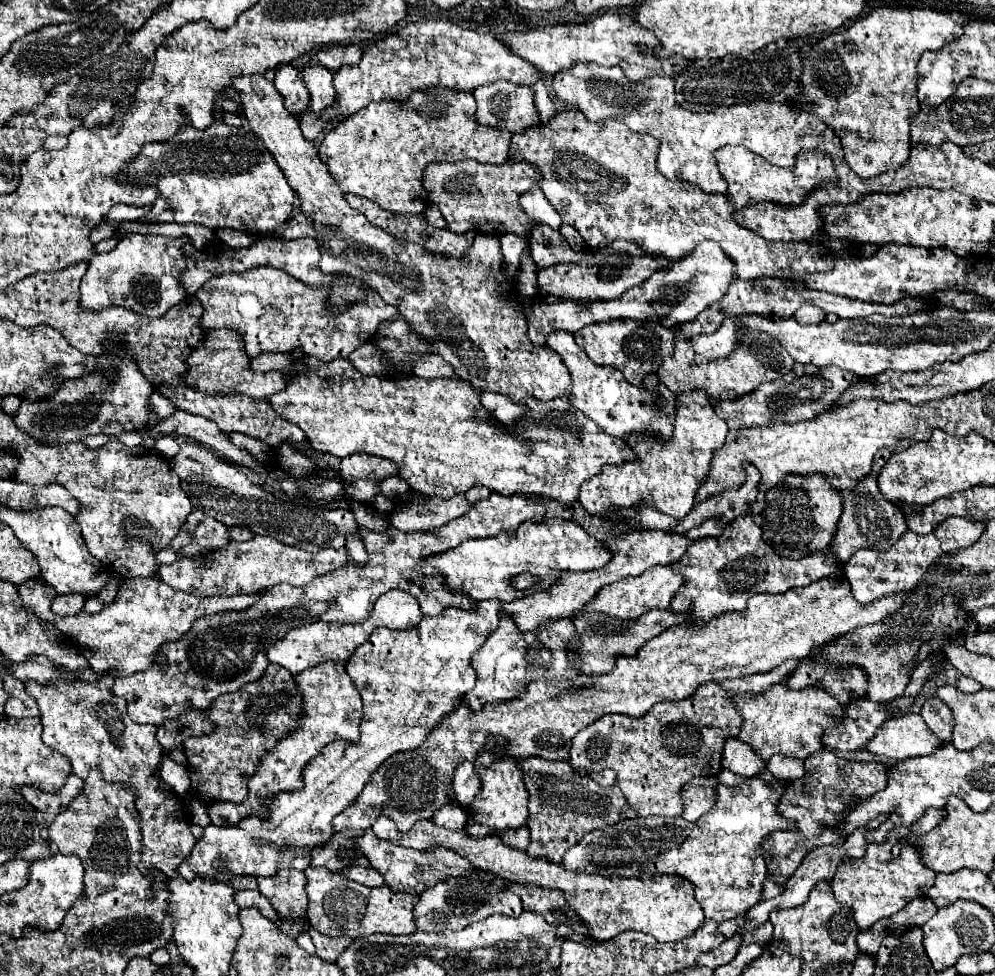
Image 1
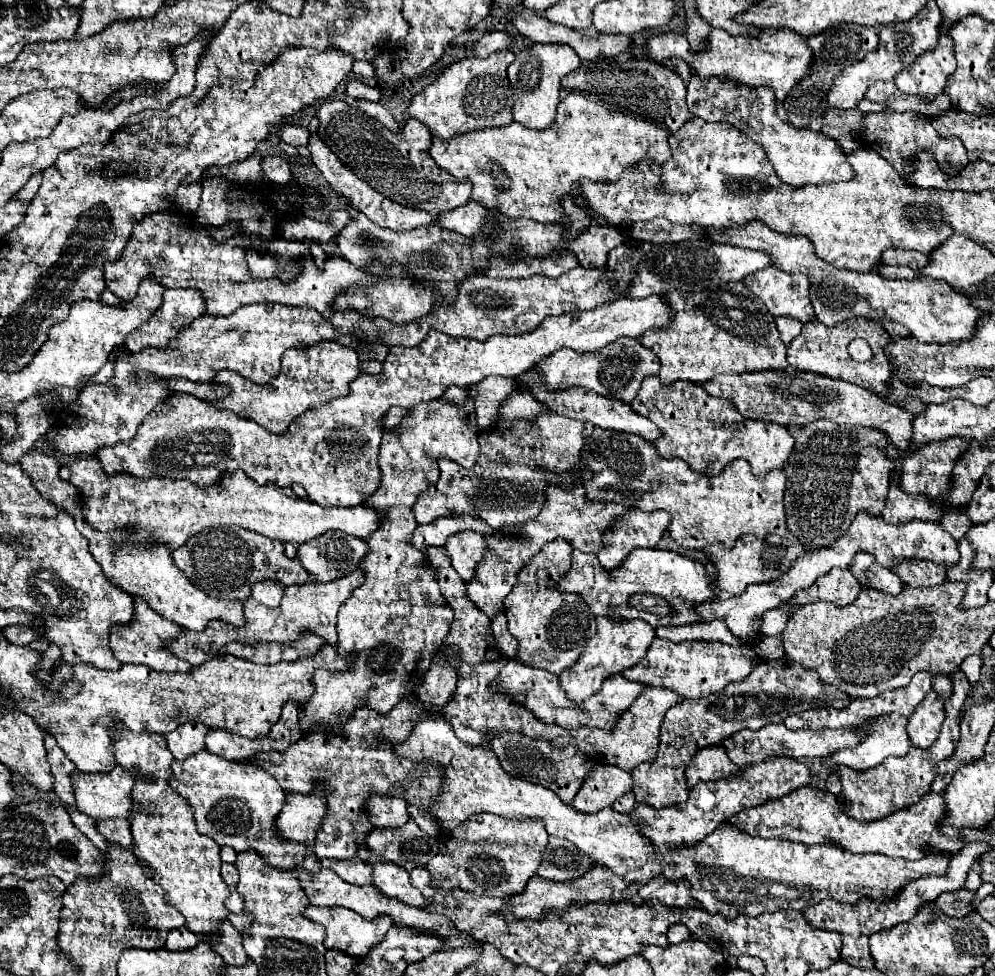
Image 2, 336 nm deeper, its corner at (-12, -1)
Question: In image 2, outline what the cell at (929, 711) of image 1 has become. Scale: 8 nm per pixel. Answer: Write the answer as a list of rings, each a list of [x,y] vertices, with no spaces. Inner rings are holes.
[[[929,692],[921,700],[921,704],[915,708],[915,712],[907,724],[907,732],[909,732],[913,746],[929,748],[937,740],[943,722],[945,722],[943,702],[937,700],[935,692]]]

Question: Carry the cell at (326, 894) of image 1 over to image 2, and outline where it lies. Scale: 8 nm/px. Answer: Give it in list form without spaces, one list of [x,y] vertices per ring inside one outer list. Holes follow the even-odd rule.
[[[307,906],[305,916],[325,926],[325,948],[335,948],[359,958],[377,946],[393,926],[389,918],[365,920],[359,914],[353,914],[353,910],[341,906]]]

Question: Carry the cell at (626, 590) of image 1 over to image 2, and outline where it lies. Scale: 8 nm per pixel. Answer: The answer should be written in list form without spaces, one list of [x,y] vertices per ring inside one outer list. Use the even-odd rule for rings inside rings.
[[[597,616],[597,634],[593,636],[591,642],[587,642],[587,646],[585,646],[583,654],[579,656],[579,660],[575,662],[575,666],[559,676],[561,686],[565,688],[567,696],[575,702],[581,702],[581,700],[593,696],[595,692],[599,692],[601,682],[607,676],[619,674],[621,670],[631,668],[637,662],[641,662],[641,658],[645,658],[653,638],[655,638],[655,628],[649,626],[645,620],[611,620],[605,616]]]

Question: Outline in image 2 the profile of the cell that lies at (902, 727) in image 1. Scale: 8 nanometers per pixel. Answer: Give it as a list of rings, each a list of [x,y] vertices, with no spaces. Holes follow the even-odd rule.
[[[885,714],[885,716],[879,716],[877,722],[873,722],[867,738],[861,744],[857,744],[851,750],[839,750],[839,752],[823,758],[823,762],[827,766],[831,766],[833,772],[837,772],[837,766],[841,766],[841,764],[843,766],[849,766],[853,770],[867,770],[867,768],[879,766],[889,756],[905,756],[909,752],[909,734],[905,730],[905,722],[907,722],[907,718],[901,716],[901,714]]]

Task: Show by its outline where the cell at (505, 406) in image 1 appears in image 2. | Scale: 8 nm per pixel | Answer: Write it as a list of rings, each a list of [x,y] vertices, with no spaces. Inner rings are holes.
[[[551,410],[537,414],[533,422],[515,420],[509,428],[491,428],[479,434],[479,458],[471,470],[460,468],[451,460],[441,460],[441,476],[437,484],[431,484],[417,496],[413,506],[415,520],[429,524],[439,516],[471,514],[483,518],[489,526],[503,528],[521,524],[539,514],[545,502],[545,470],[557,474],[557,486],[575,488],[577,480],[569,478],[569,470],[579,470],[587,480],[591,472],[579,462],[579,452],[587,436],[591,436],[593,424],[559,416]]]

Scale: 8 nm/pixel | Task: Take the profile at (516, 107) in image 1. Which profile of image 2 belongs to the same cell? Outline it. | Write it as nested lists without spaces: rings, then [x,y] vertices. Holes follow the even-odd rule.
[[[531,44],[515,54],[515,62],[507,68],[509,84],[513,90],[513,120],[519,124],[545,130],[555,120],[555,110],[559,104],[561,78],[571,74],[579,66],[579,56],[571,46],[565,44]]]

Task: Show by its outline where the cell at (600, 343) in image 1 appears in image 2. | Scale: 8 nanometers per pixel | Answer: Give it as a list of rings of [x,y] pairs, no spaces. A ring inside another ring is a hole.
[[[619,338],[617,342],[611,342],[609,346],[597,350],[595,354],[577,354],[573,350],[557,350],[549,358],[541,360],[537,368],[543,372],[543,380],[551,390],[583,386],[601,396],[617,398],[621,402],[631,402],[631,398],[635,398],[635,394],[639,392],[643,378],[653,374],[657,376],[661,366],[657,362],[657,356],[647,346],[641,346],[637,338],[635,340]]]

